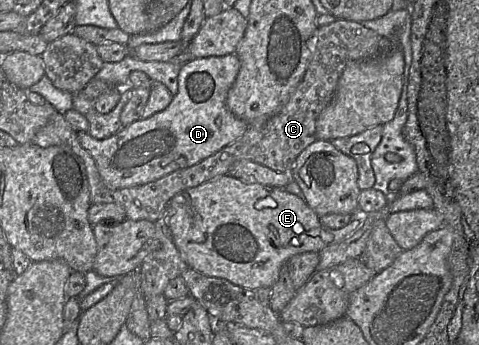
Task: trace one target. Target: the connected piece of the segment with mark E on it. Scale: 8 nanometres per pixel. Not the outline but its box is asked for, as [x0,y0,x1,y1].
[166,174,362,291]

